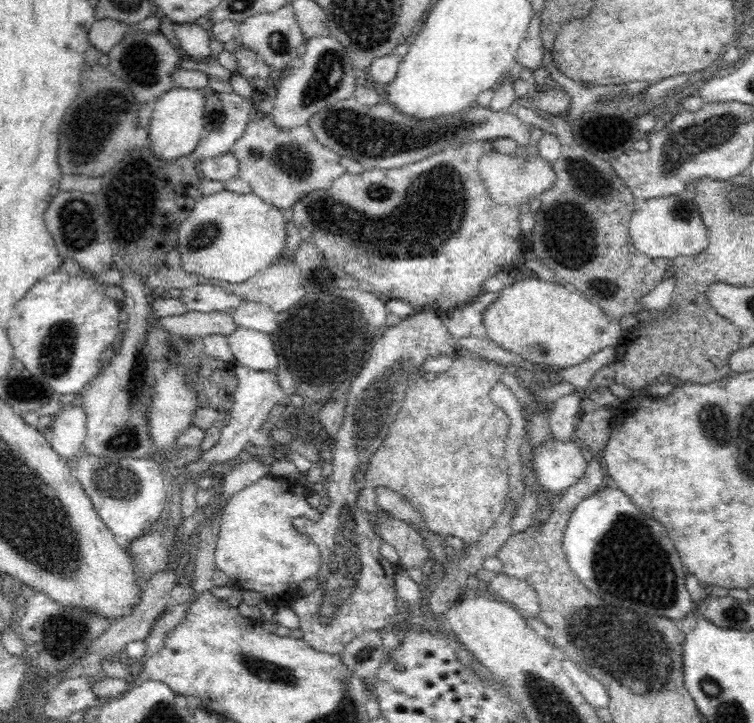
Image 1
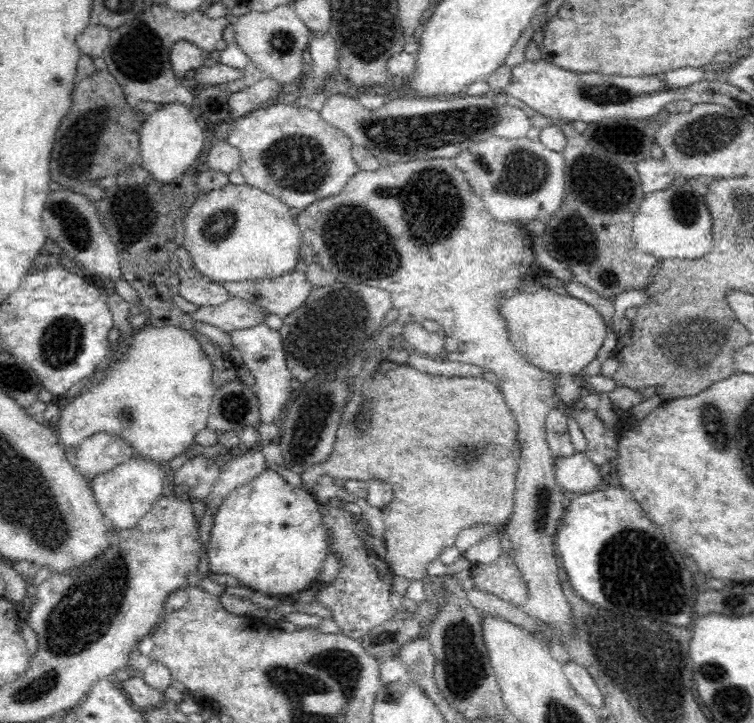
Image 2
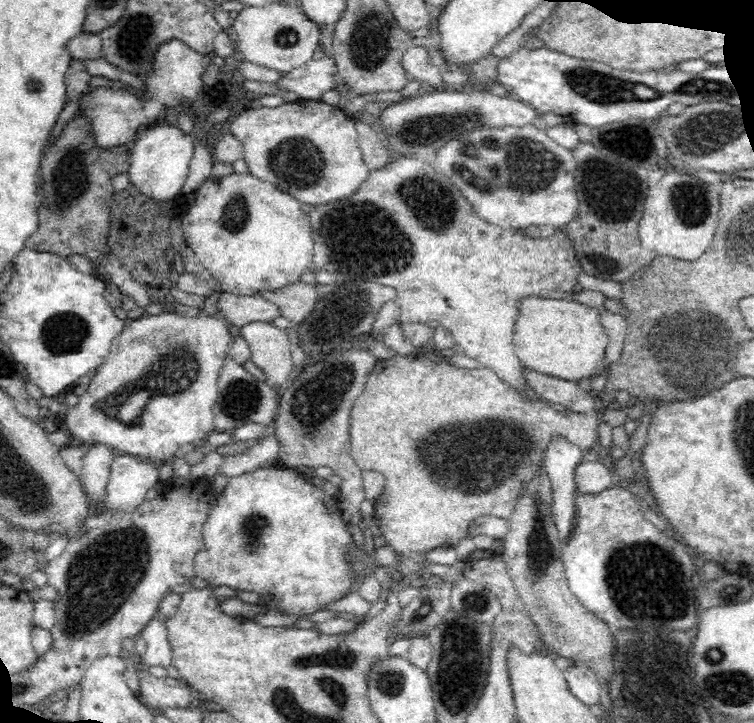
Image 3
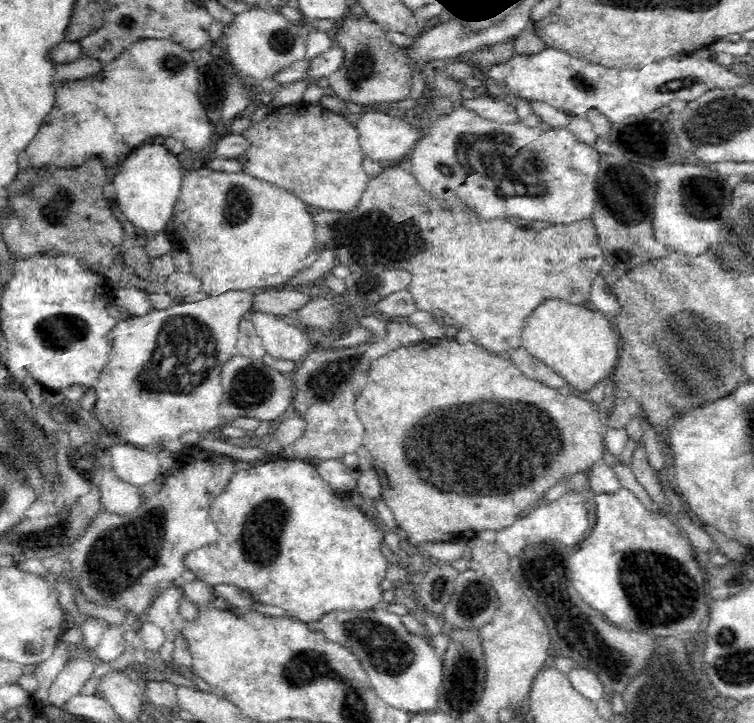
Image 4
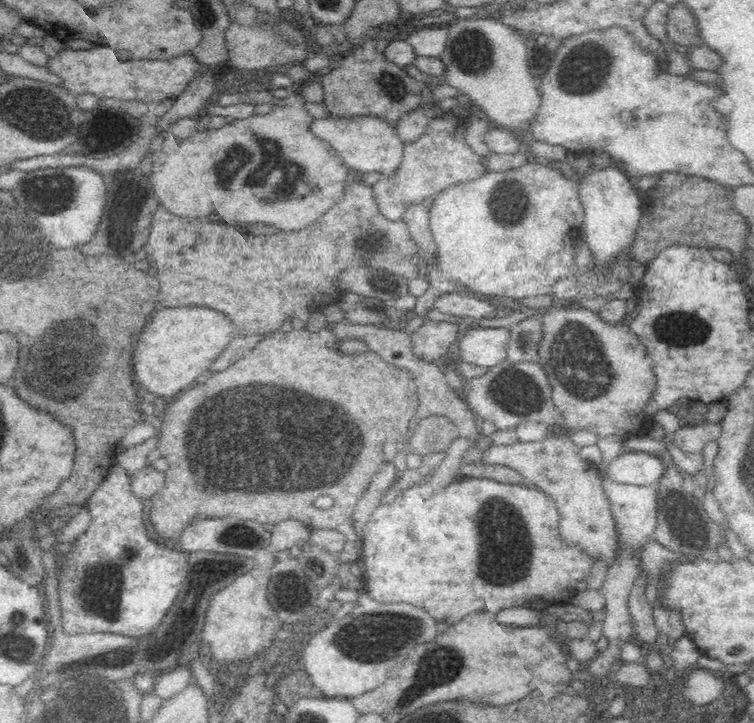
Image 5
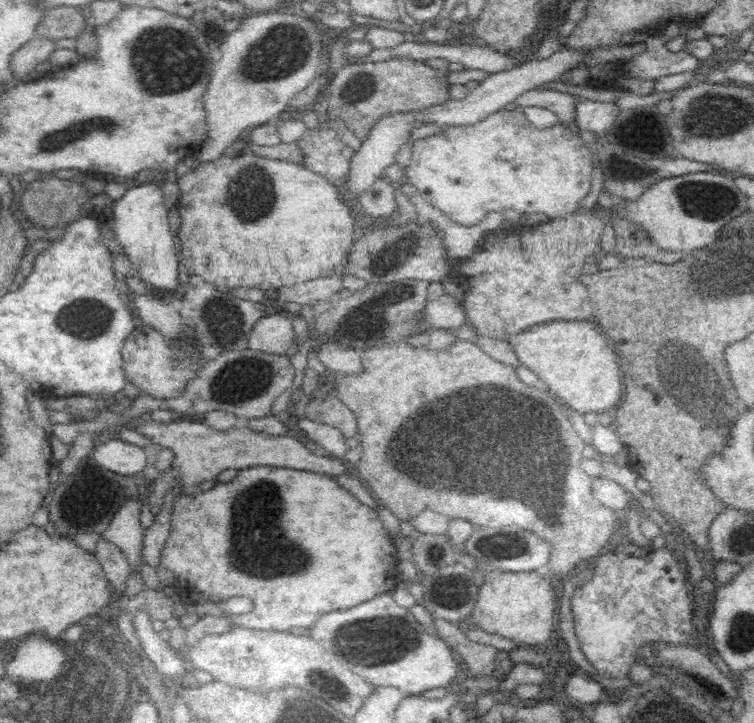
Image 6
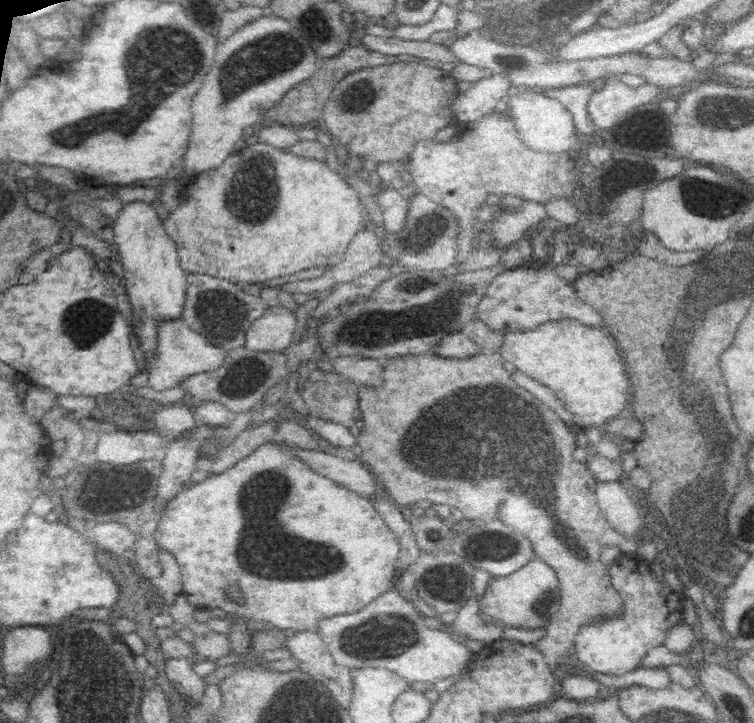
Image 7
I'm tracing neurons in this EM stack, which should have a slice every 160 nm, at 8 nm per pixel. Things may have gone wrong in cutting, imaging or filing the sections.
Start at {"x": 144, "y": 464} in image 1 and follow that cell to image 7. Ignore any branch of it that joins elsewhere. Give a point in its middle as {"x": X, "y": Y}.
{"x": 116, "y": 448}

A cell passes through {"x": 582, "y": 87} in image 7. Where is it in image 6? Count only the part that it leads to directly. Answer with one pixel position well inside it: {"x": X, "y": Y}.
{"x": 565, "y": 105}

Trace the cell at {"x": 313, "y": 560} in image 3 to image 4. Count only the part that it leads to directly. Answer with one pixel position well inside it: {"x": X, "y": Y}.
{"x": 332, "y": 561}

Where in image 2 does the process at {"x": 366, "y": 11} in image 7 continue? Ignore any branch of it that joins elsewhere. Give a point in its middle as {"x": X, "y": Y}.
{"x": 412, "y": 3}

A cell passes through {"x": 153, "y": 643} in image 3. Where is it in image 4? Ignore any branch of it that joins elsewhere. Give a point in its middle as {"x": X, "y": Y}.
{"x": 164, "y": 612}

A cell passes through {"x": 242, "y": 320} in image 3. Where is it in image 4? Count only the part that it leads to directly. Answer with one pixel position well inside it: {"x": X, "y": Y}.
{"x": 280, "y": 302}

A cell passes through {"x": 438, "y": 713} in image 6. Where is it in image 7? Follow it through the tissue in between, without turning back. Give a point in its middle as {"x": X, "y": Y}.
{"x": 411, "y": 707}

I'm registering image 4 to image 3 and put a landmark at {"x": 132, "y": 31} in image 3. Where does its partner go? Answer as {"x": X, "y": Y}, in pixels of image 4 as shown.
{"x": 124, "y": 35}

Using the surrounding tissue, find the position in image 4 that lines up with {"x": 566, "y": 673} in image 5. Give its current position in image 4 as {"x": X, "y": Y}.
{"x": 200, "y": 662}

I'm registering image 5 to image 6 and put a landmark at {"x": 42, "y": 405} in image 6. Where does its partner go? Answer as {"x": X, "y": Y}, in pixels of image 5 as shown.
{"x": 716, "y": 412}

